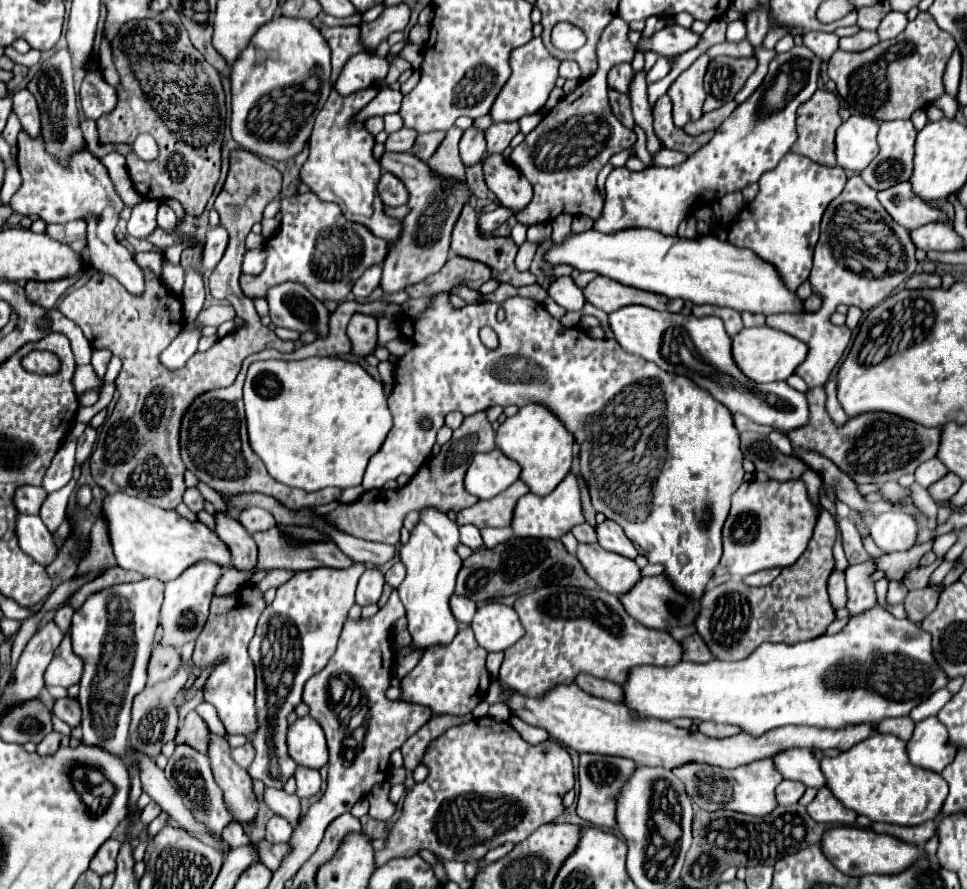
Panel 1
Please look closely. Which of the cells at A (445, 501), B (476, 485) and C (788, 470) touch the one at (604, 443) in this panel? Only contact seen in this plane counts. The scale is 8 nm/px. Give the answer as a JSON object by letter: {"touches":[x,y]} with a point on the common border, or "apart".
{"A":{"touches":[421,466]},"B":"apart","C":{"touches":[740,446]}}

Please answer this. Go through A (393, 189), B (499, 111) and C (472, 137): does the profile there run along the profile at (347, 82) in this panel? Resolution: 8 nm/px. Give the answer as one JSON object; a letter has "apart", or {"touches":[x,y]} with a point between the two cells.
{"A":"apart","B":"apart","C":"apart"}

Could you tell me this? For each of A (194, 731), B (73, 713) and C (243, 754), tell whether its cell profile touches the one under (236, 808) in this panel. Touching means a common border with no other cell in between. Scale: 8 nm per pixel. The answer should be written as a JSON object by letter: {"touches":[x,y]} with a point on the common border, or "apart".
{"A":{"touches":[209,742]},"B":"apart","C":{"touches":[234,761]}}

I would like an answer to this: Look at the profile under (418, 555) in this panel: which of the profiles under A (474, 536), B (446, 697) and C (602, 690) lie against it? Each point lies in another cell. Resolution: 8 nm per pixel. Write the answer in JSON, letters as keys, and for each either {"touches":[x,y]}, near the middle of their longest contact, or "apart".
{"A":{"touches":[459,534]},"B":{"touches":[442,643]},"C":"apart"}

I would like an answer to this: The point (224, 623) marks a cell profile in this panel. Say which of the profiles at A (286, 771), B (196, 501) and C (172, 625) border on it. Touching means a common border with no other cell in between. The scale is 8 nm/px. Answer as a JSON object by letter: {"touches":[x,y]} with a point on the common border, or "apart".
{"A":{"touches":[255,673]},"B":"apart","C":{"touches":[207,616]}}

